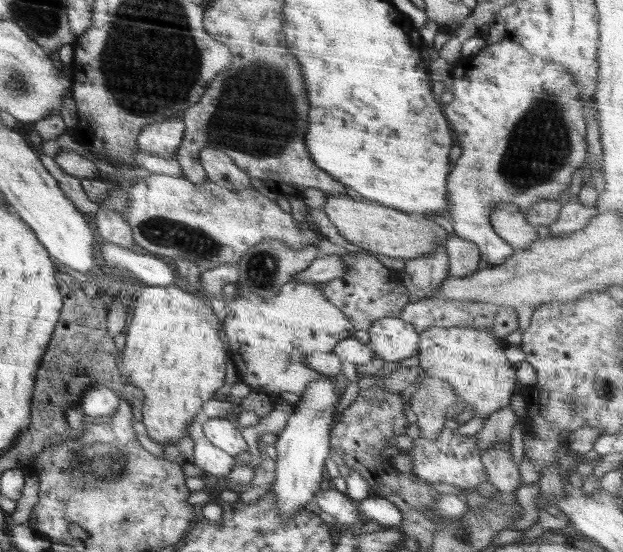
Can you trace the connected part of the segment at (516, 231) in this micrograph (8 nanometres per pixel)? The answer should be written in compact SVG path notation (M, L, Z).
M512 203L495 204L490 221L499 237L502 237L515 251L527 249L536 239L536 228L526 222L523 211Z

